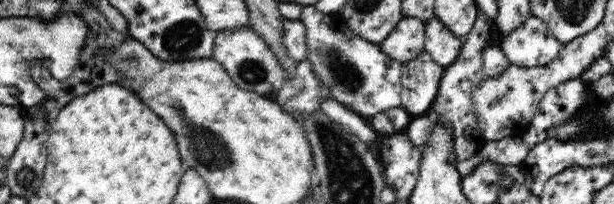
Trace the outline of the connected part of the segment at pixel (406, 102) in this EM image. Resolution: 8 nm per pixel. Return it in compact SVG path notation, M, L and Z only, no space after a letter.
M425 50L417 58L402 63L401 107L409 115L415 117L429 114L444 70Z

